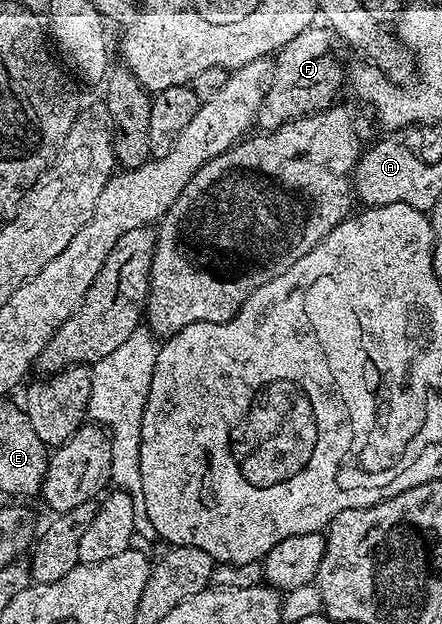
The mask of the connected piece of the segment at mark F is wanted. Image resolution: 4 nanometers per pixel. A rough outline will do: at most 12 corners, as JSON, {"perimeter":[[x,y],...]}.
{"perimeter":[[331,30],[275,52],[256,123],[325,111],[346,83]]}

